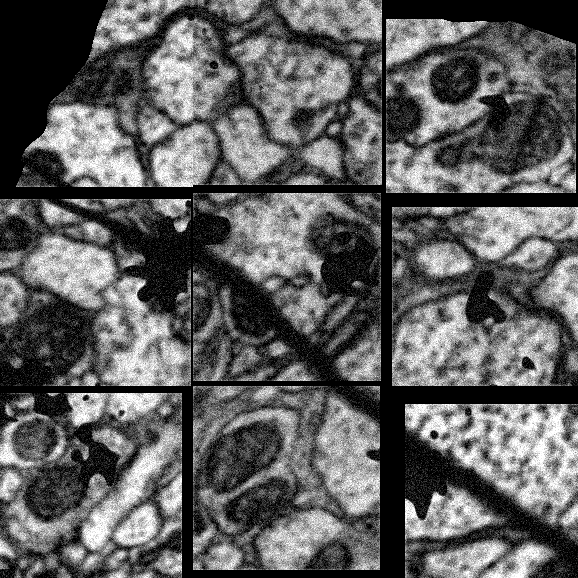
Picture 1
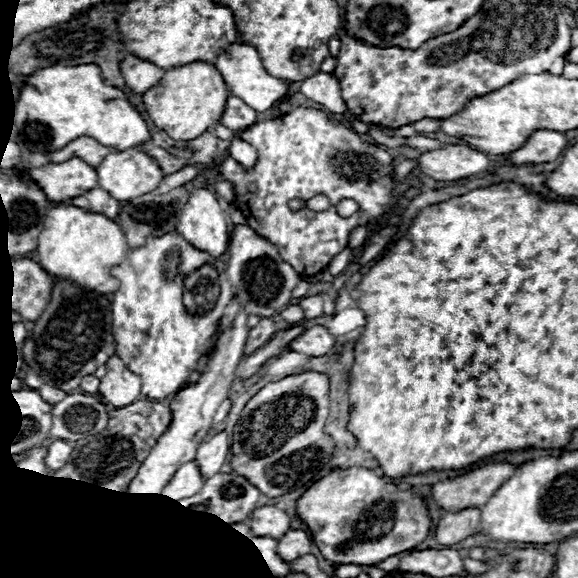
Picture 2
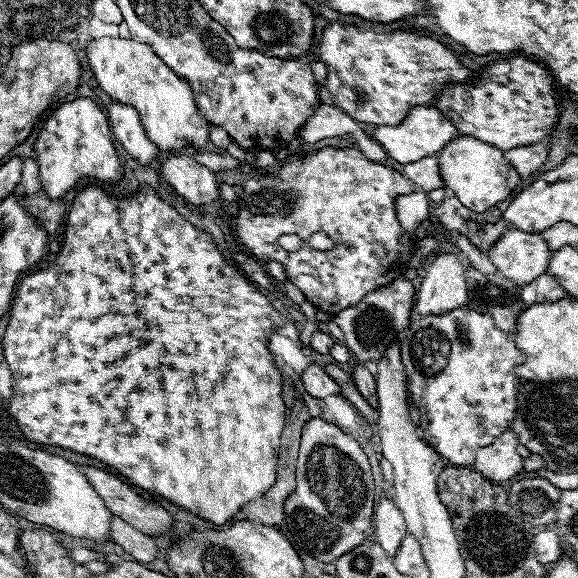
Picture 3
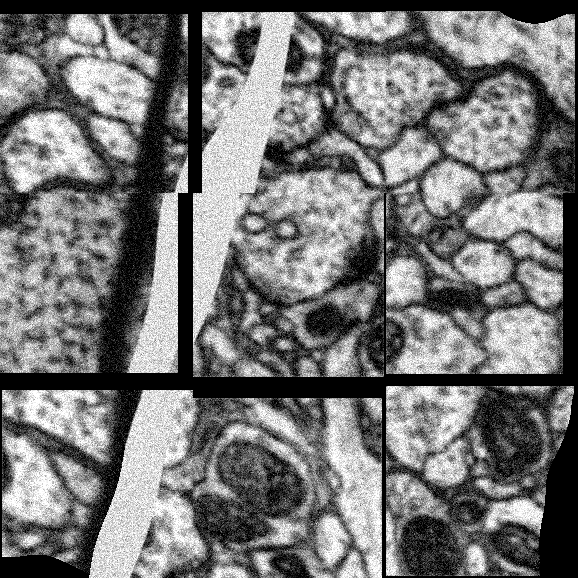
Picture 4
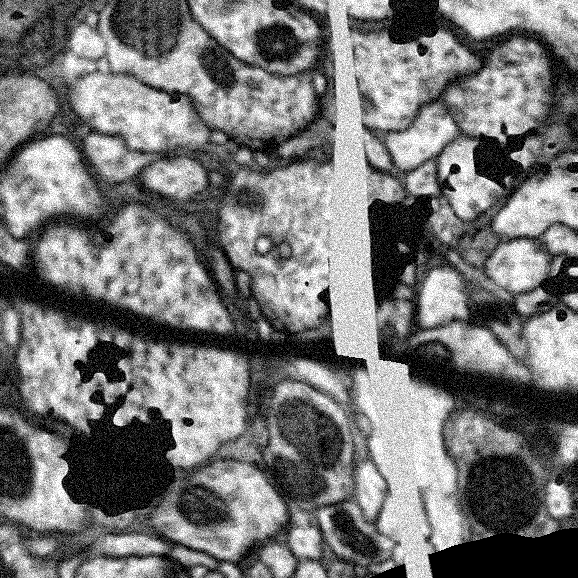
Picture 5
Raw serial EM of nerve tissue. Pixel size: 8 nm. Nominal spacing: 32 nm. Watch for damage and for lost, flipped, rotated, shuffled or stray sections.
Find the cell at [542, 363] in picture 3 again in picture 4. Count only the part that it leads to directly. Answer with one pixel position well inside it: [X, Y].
[523, 345]

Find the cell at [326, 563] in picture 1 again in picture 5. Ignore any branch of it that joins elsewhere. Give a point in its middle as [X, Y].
[228, 509]

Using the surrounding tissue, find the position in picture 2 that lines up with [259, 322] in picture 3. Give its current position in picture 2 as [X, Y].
[373, 300]

